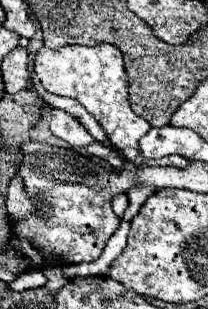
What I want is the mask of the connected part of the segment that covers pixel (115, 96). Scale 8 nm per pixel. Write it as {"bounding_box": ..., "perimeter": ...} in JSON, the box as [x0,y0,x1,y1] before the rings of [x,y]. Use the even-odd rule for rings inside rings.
{"bounding_box":[34,44,150,166],"perimeter":[[[100,44],[100,46],[64,46],[60,50],[40,48],[34,58],[34,70],[42,82],[42,86],[58,96],[68,96],[78,100],[92,118],[104,128],[108,140],[120,154],[132,162],[134,166],[150,164],[140,156],[138,140],[150,130],[150,124],[136,116],[130,108],[128,100],[128,78],[122,62],[122,54],[116,46]]]}

